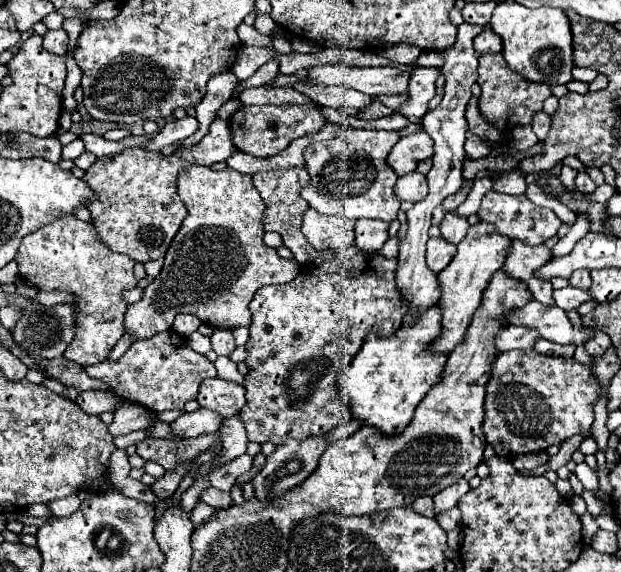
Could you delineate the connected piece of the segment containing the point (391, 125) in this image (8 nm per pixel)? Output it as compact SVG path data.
M392 115L392 117L382 117L382 119L370 119L370 121L364 121L364 119L352 119L348 117L346 125L352 125L352 127L366 127L366 129L386 129L386 131L398 131L398 129L404 129L406 125L410 125L410 121L402 115Z

